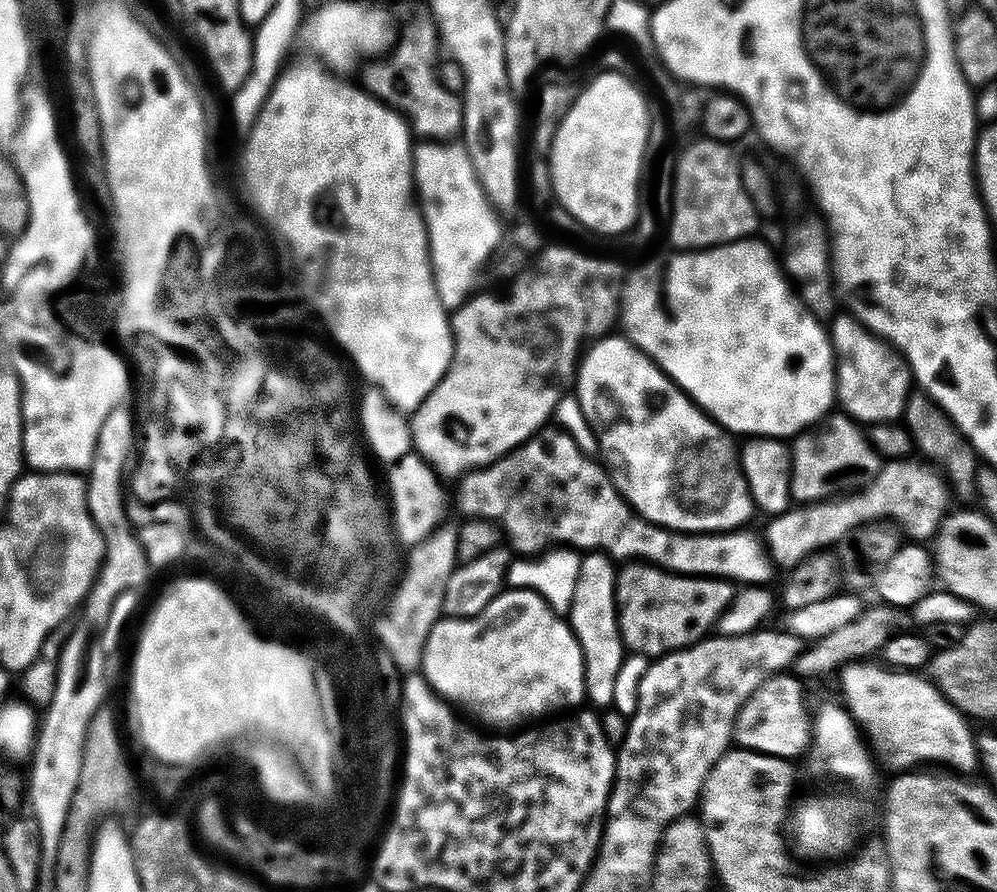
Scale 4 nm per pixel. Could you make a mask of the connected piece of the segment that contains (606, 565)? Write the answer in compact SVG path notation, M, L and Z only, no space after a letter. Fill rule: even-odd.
M603 552L581 555L576 569L572 603L568 605L566 619L584 655L584 694L600 710L607 709L614 698L614 678L626 655L620 632L616 628L616 578L613 561Z

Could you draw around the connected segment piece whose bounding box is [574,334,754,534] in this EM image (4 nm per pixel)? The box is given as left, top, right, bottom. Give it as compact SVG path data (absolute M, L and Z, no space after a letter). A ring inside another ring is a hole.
M608 335L593 339L588 353L579 357L574 384L576 380L576 400L580 403L580 412L596 431L601 450L608 452L602 460L612 478L612 485L644 519L661 528L670 528L674 532L713 534L743 529L743 524L754 513L754 505L740 469L737 445L732 445L733 437L687 392L677 388L676 383L631 340L623 335Z

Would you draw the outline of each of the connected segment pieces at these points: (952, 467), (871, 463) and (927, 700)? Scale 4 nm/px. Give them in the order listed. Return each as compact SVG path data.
M912 390L908 393L908 401L904 403L902 423L908 429L915 451L921 452L919 455L925 461L935 462L942 469L951 495L955 499L957 496L960 500L969 499L971 501L976 494L978 453L972 447L972 443L956 429L956 425L944 413L944 409L938 407L936 401L927 392Z
M828 414L790 444L788 494L797 505L814 504L859 490L876 477L882 457L868 445L865 429L847 414Z
M851 662L838 672L840 692L844 695L843 707L870 741L874 756L881 765L893 768L893 773L907 773L919 769L919 764L945 764L945 769L956 774L967 774L981 767L981 755L977 737L972 734L969 717L965 716L941 694L931 680L908 670L893 670L879 663Z

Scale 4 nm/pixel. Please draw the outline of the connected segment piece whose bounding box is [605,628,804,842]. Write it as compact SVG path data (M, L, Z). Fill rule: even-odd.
M757 629L747 636L708 636L689 648L670 652L649 663L639 683L635 713L627 721L626 735L616 752L616 778L608 797L605 817L609 824L612 824L612 820L608 816L616 816L616 812L660 816L660 820L656 820L656 824L660 824L660 828L656 828L656 839L660 842L665 827L687 815L697 805L701 786L710 769L731 747L738 711L752 693L765 683L768 674L772 676L791 667L804 649L803 637L787 630L778 632L766 629ZM683 687L684 702L678 696Z

